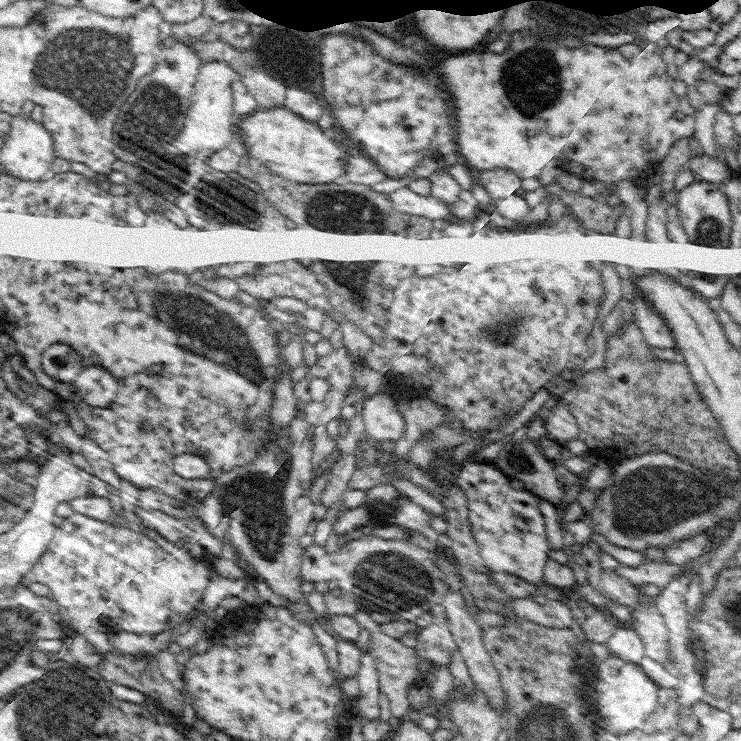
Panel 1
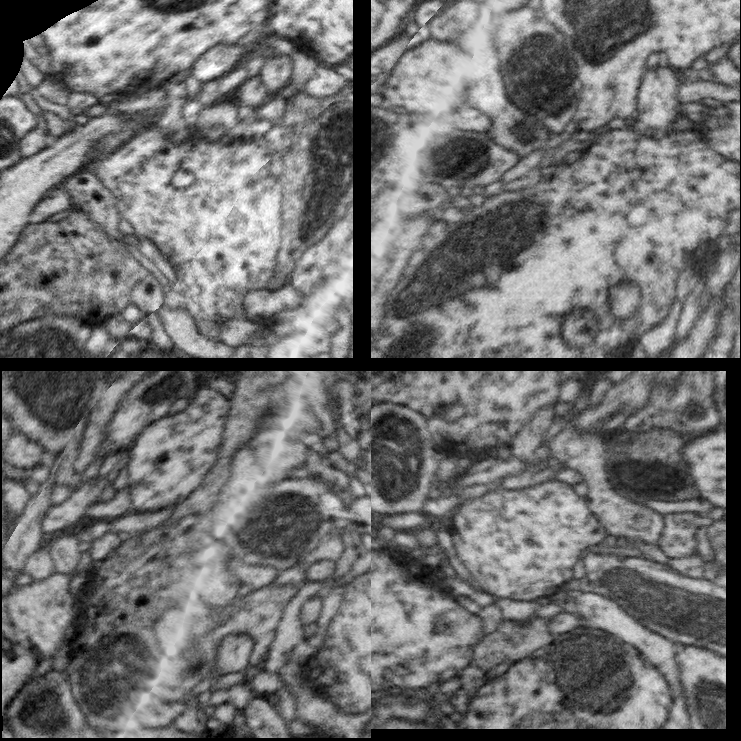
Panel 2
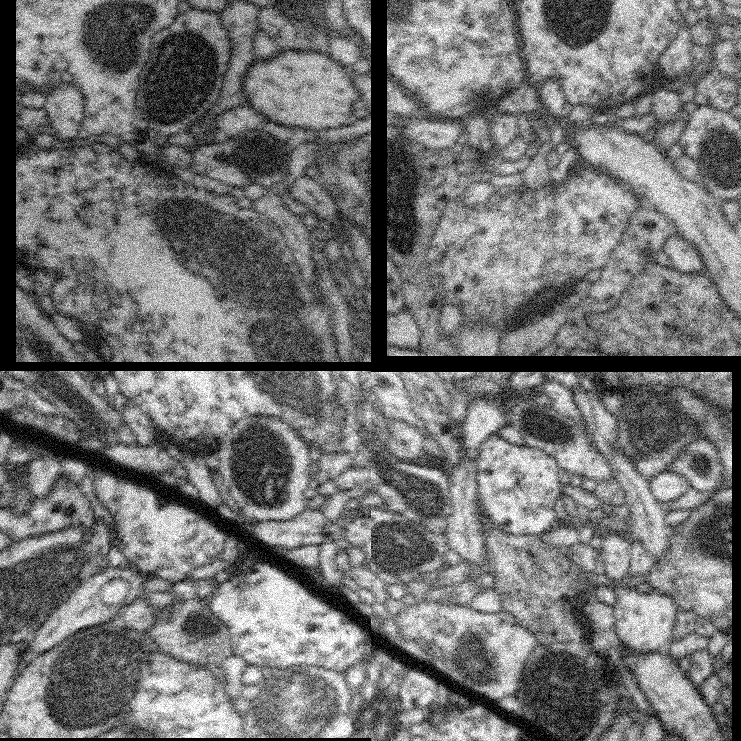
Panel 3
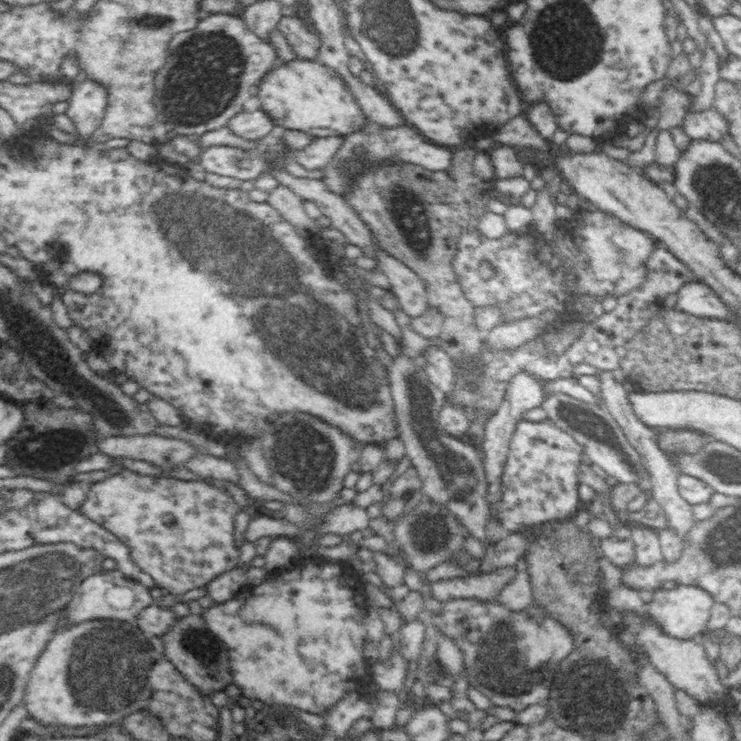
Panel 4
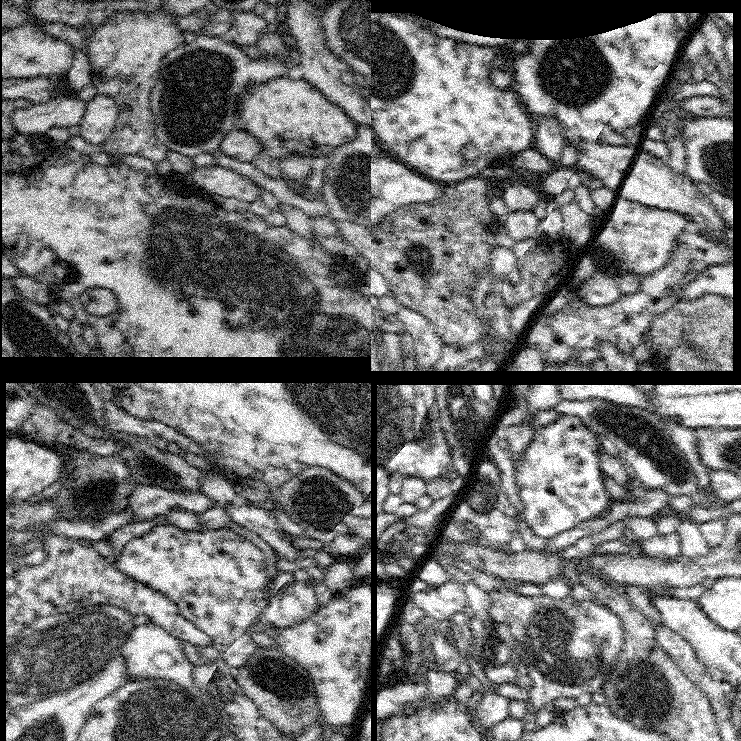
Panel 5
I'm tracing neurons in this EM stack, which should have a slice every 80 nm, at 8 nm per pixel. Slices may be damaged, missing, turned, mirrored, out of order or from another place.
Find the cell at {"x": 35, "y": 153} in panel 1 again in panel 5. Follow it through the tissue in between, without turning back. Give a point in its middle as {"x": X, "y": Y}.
{"x": 99, "y": 124}

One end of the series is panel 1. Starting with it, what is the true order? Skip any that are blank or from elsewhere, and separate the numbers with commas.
1, 2, 3, 4, 5

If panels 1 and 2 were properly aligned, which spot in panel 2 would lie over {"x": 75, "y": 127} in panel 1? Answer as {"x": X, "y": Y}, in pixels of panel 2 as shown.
{"x": 616, "y": 83}

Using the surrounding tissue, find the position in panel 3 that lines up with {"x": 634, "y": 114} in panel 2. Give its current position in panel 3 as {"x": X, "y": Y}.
{"x": 85, "y": 133}

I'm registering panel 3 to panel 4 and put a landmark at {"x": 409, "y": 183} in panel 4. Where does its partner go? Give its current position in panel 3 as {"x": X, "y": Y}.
{"x": 402, "y": 165}

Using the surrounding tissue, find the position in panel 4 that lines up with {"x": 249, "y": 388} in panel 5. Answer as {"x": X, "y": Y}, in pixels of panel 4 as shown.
{"x": 220, "y": 333}

